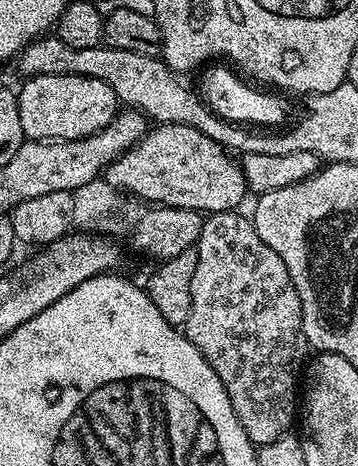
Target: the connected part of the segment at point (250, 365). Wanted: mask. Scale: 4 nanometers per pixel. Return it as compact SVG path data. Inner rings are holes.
M234 210L214 212L205 216L205 225L199 234L199 242L196 247L195 275L191 278L191 314L187 314L187 322L183 326L183 331L185 337L197 347L199 354L203 354L203 358L207 358L211 370L215 370L215 374L219 374L219 382L223 382L223 386L231 398L231 406L235 410L247 438L254 446L260 446L275 442L279 437L286 435L292 429L289 427L292 426L293 419L295 419L294 424L298 419L299 381L302 379L303 369L306 367L311 349L303 334L299 294L287 274L287 266L283 266L283 258L279 258L279 254L275 254L275 250L271 250L271 246L267 246L267 242L263 242L263 238L259 238L252 219L248 215L240 216L239 213L240 211Z

